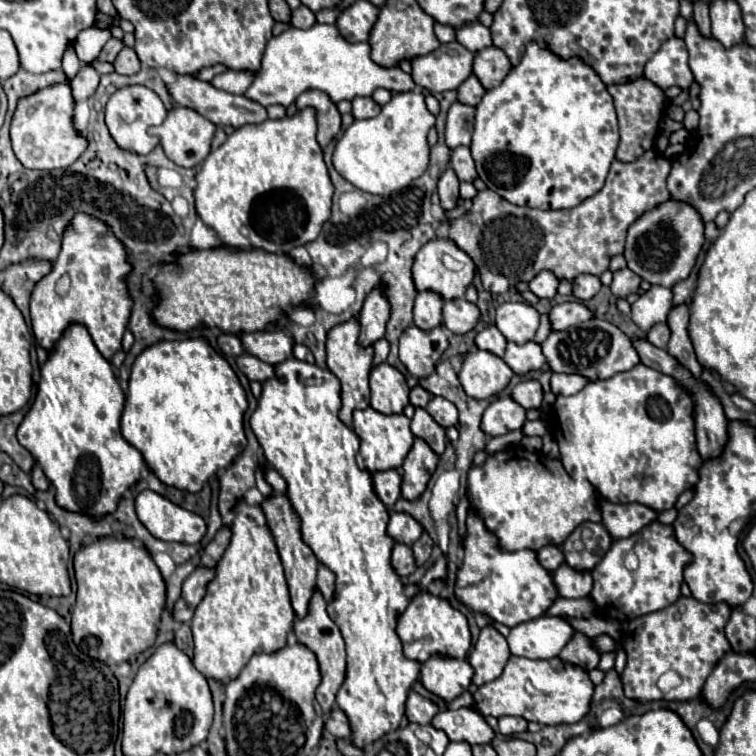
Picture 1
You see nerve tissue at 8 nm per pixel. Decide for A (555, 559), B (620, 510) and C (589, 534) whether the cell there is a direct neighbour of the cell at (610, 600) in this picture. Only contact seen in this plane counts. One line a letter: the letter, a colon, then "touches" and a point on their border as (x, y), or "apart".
A: apart
B: touches (635, 532)
C: touches (603, 556)

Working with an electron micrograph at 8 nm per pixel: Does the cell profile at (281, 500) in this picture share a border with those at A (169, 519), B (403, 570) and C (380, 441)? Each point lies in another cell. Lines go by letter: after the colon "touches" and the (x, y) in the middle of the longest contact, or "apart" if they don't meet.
A: apart
B: apart
C: apart

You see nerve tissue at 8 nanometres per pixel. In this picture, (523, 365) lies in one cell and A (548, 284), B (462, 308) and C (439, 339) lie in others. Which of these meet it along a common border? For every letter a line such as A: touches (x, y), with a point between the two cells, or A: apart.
A: apart
B: apart
C: apart

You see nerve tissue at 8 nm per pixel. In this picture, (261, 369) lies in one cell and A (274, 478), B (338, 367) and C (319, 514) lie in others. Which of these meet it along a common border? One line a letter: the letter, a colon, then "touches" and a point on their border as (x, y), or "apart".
A: apart
B: apart
C: touches (271, 378)

